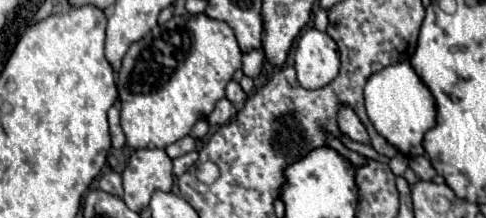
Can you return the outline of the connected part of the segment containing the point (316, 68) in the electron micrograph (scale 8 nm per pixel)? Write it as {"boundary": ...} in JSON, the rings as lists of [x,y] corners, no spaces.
{"boundary":[[[315,27],[307,29],[297,43],[295,71],[297,81],[305,89],[319,89],[331,83],[339,73],[339,51],[335,41]]]}

